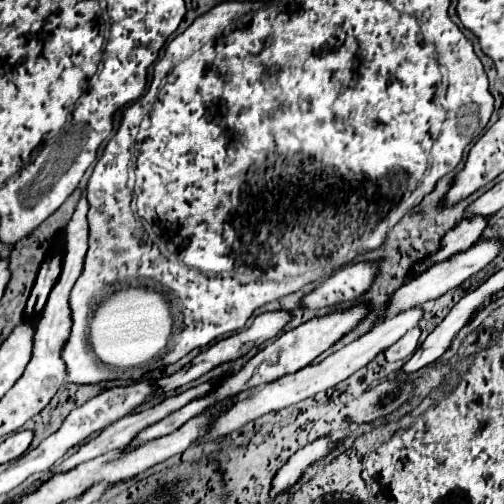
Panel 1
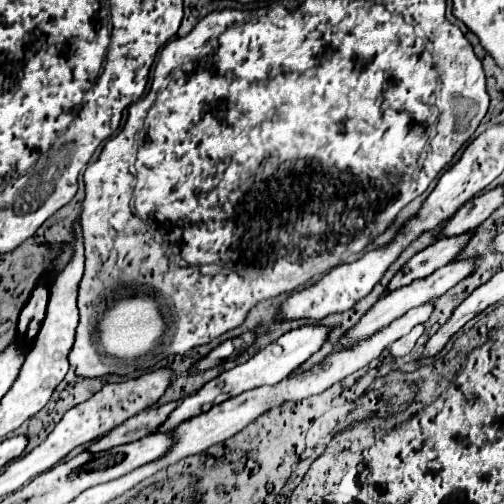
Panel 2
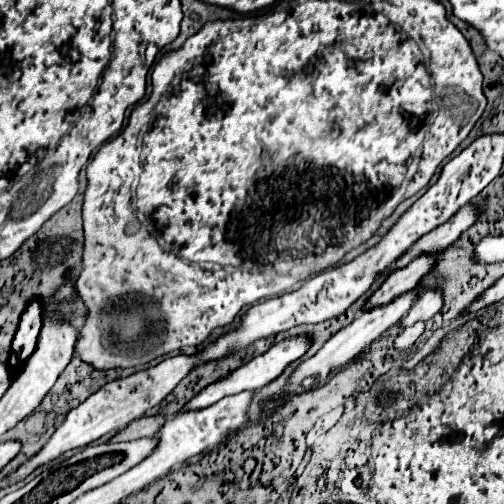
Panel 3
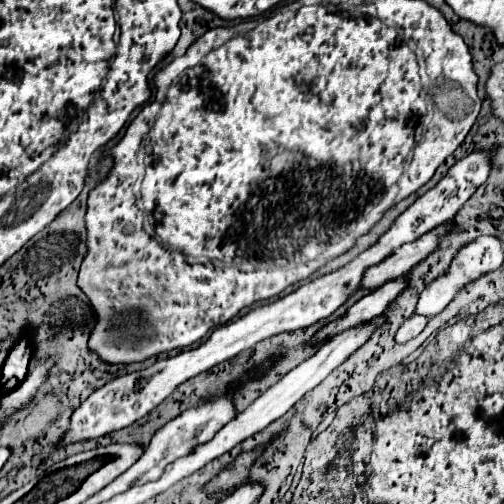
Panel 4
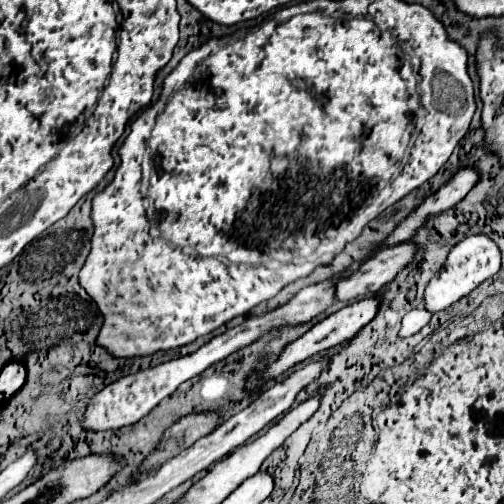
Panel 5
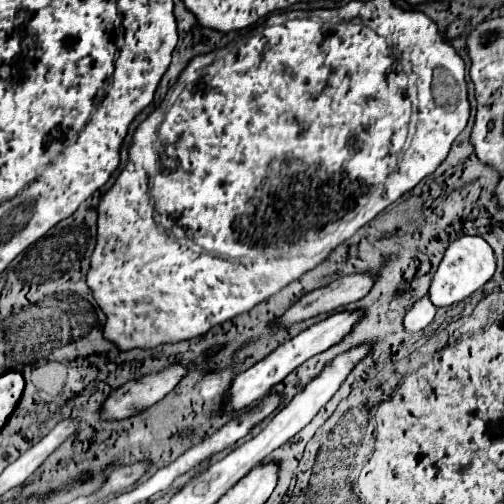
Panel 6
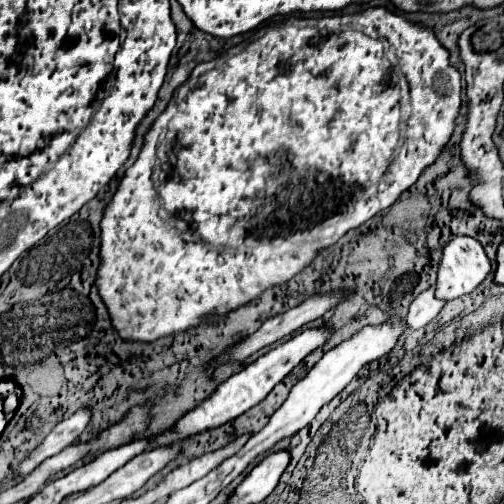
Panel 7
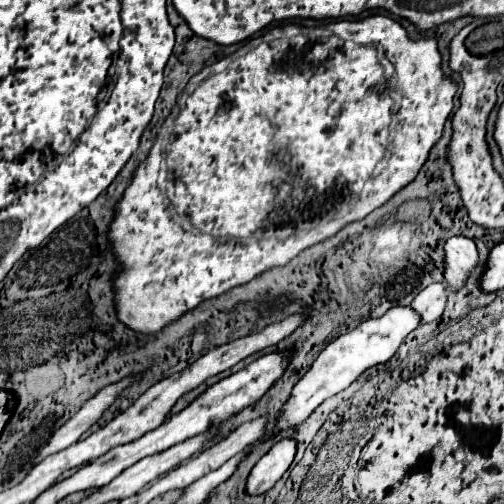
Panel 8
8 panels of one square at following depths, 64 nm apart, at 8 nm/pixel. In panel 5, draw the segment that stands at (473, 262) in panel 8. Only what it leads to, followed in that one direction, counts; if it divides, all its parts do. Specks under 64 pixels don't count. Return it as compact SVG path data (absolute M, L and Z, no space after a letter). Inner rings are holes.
M488 236L464 238L462 242L458 242L452 248L442 270L436 272L436 276L428 282L426 292L424 292L424 308L428 308L428 312L436 314L436 312L452 306L466 294L470 294L478 284L492 278L498 270L500 270L500 248L496 246L496 242L492 238L488 238Z

